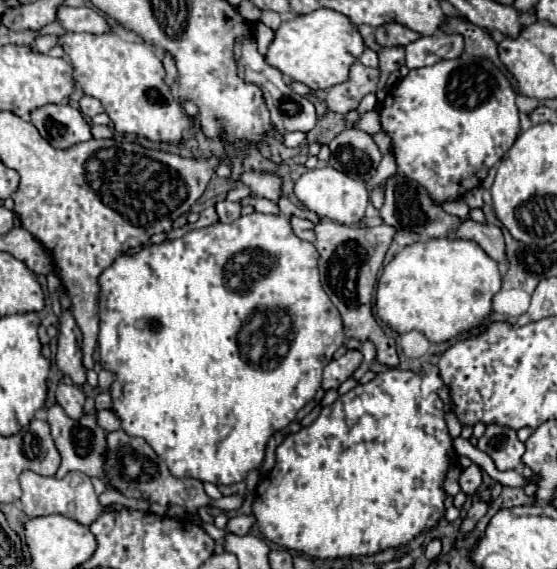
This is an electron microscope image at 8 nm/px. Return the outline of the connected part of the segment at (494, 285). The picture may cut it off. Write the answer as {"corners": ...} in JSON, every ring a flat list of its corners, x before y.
{"corners":[[433,238,427,244,415,242,385,266,377,286,377,314,399,334,417,330,429,342,447,342,461,332,469,332,483,324,483,320,493,312,493,296,501,286,503,276,499,272,499,264,493,262,477,242,461,238]]}

